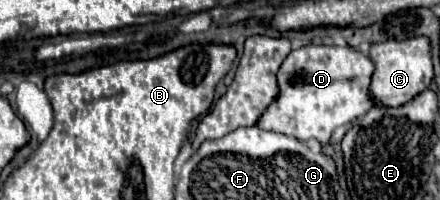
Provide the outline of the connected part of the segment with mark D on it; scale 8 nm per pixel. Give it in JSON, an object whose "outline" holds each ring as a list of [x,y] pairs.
{"outline":[[[307,44],[291,50],[277,72],[281,92],[259,118],[257,126],[303,142],[315,138],[321,146],[325,146],[337,126],[365,116],[373,106],[369,100],[371,74],[373,62],[349,46]]]}

